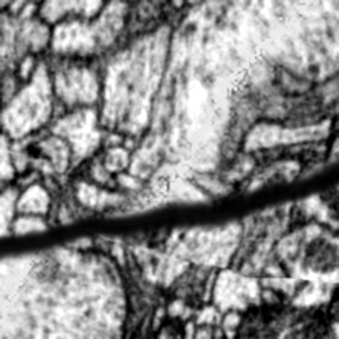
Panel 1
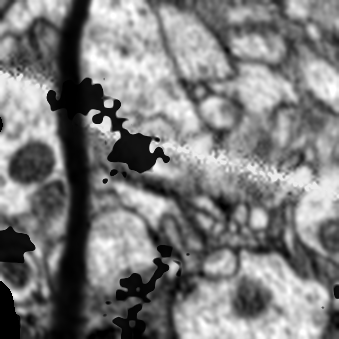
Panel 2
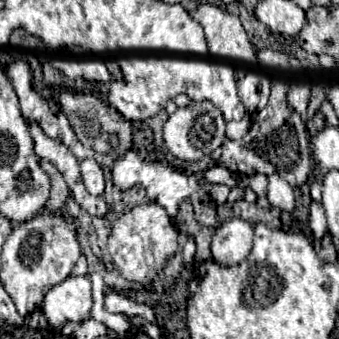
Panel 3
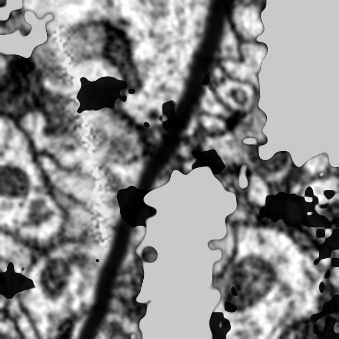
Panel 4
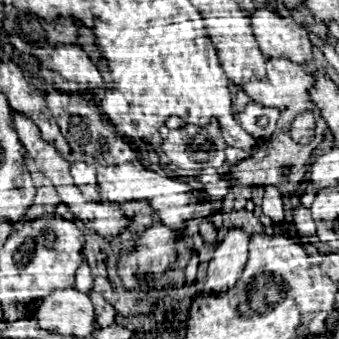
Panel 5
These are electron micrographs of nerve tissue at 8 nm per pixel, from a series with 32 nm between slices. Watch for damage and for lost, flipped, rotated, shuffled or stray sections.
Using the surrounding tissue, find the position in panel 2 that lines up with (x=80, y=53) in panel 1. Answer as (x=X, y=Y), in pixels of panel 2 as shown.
(x=246, y=27)

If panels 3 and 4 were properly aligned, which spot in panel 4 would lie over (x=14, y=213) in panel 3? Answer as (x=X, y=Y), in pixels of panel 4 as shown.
(x=32, y=244)

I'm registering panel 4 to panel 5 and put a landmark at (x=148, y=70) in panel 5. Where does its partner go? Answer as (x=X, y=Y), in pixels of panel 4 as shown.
(x=174, y=69)

